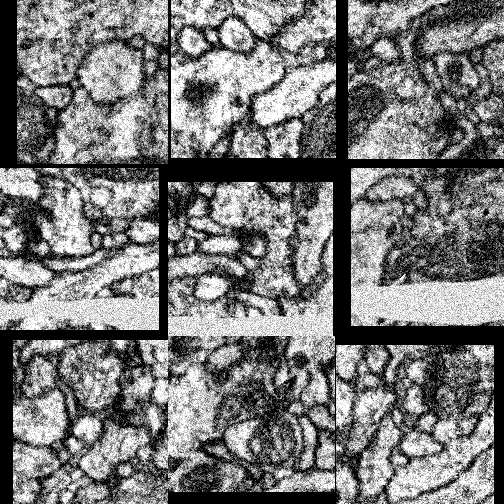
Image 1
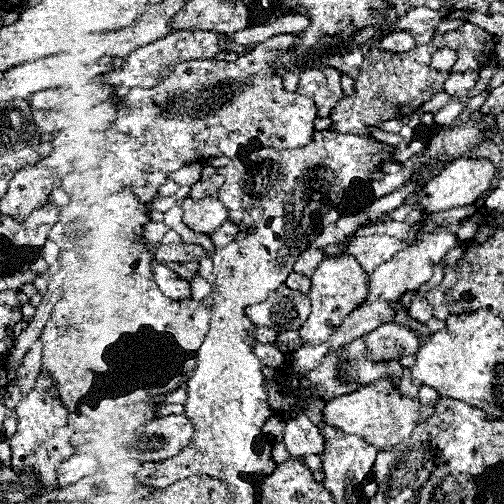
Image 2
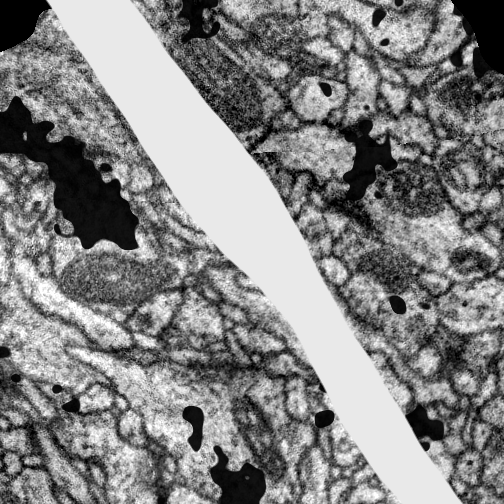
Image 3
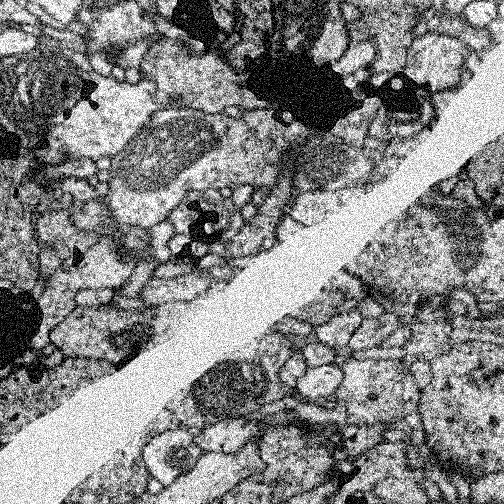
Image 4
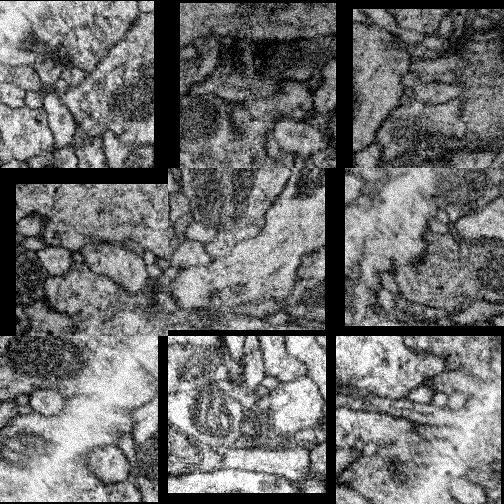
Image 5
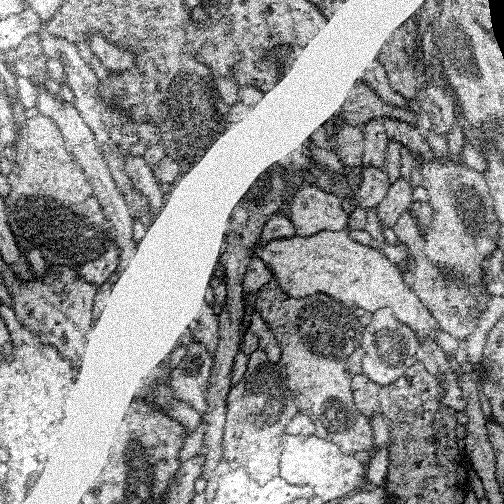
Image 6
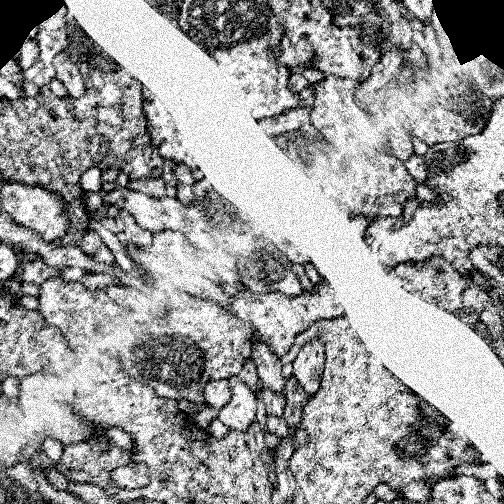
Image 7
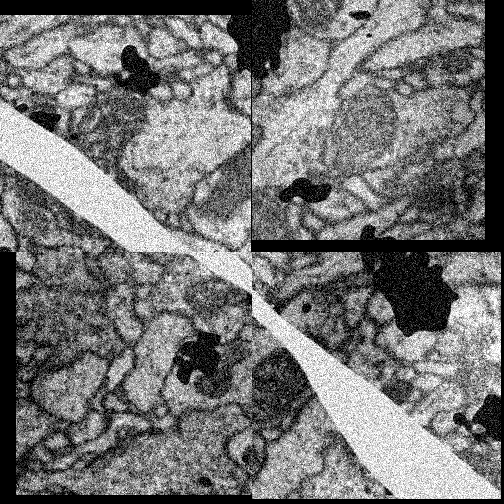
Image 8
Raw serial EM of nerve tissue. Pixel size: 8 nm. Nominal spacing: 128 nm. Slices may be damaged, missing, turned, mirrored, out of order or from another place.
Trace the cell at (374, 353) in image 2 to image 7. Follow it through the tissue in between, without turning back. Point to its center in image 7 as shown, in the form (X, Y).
(183, 175)

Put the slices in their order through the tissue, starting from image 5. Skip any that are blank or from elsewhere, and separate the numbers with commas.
5, 1, 3, 6, 8, 4, 7, 2

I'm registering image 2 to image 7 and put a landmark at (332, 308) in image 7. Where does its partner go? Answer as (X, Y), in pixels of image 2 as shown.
(212, 341)

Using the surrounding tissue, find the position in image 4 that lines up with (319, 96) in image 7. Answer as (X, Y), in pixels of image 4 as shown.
(135, 84)

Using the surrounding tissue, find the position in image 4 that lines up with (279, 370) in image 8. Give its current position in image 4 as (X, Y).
(231, 379)

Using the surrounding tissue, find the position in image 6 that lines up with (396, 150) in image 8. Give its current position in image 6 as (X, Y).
(79, 195)

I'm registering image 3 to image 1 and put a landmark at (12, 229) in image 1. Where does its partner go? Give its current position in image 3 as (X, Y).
(354, 491)

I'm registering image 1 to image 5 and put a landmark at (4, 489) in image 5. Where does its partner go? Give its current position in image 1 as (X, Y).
(198, 142)

